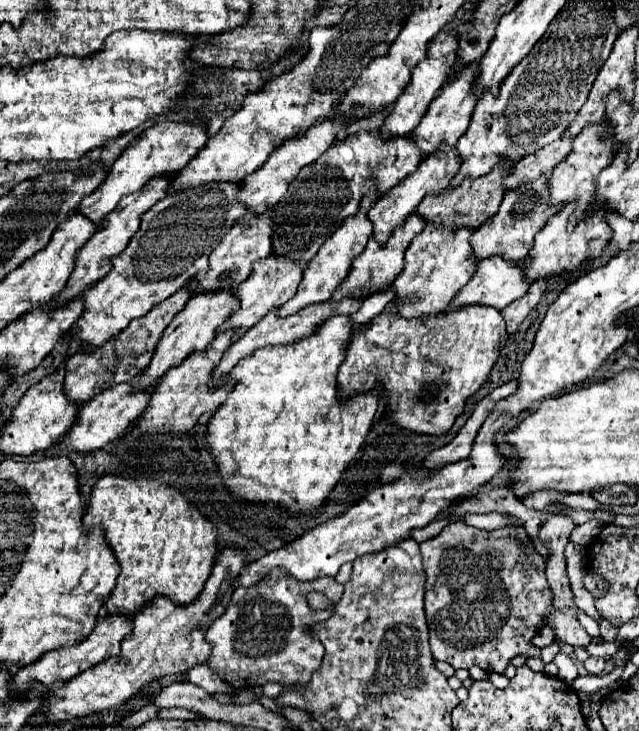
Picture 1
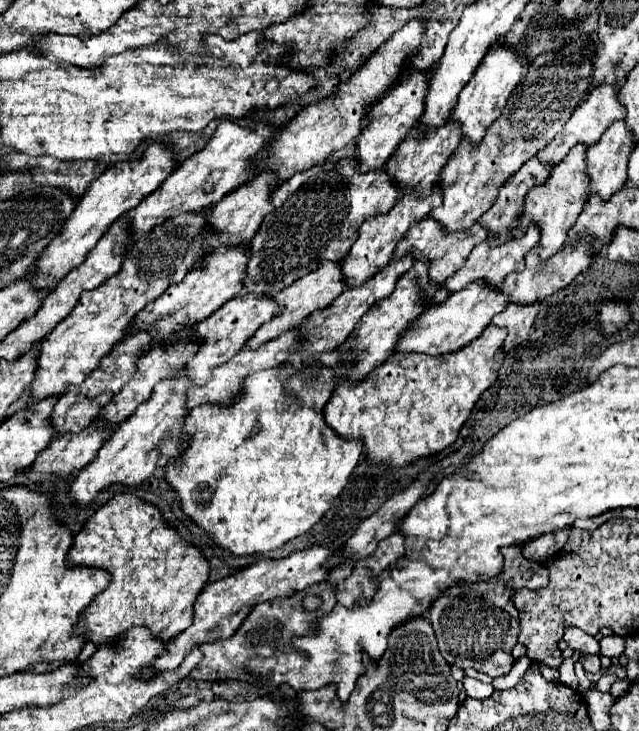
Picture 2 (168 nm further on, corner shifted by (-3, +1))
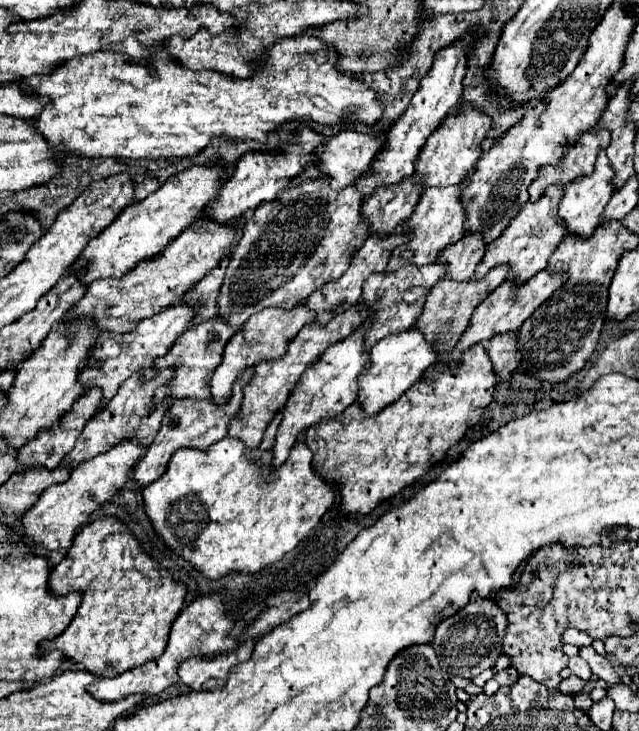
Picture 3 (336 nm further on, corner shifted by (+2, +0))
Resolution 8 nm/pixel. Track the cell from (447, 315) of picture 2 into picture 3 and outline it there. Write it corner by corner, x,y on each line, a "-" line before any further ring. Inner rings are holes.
417,326
389,334
371,348
371,370
367,370
363,378
359,378
359,404
365,408
367,414
373,414
375,410
381,410
383,406
395,402
395,398
411,388
419,380
423,370
431,366
437,358
439,354
435,352
433,344

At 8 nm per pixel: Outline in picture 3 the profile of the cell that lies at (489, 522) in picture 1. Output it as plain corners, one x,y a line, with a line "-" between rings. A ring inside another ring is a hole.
583,646
583,648
579,648
579,656
581,656
583,660
587,660
587,664
589,664
591,670
593,670
593,674
597,674
597,676
599,676
601,680
605,680
607,684
617,684
617,682
621,682
619,676
615,674
615,670
611,668
611,664
609,664
601,654
597,654
593,646

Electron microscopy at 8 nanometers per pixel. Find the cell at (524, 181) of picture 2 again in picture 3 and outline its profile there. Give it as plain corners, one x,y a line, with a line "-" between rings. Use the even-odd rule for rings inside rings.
469,232
459,242
447,246
439,260
449,262
447,276
453,280
469,280
475,272
475,268
481,264
485,256
487,242
483,238
483,232

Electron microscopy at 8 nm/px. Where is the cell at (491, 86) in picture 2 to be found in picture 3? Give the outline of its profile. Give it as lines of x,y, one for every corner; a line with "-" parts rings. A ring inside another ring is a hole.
465,104
463,110
457,110
455,114
449,114
441,126
429,136
425,148
419,154
419,160
415,164
417,180
427,186
453,186
461,182
477,164
481,156
481,142
491,130
491,116
475,110
471,104

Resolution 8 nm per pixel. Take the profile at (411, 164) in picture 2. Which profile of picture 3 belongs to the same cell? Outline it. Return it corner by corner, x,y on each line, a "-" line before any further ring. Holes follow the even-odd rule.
415,174
391,186
379,186
363,204
363,214
371,216
371,222
375,222
371,234
379,234
379,230
395,230
395,226
407,222
421,192
423,188
415,182

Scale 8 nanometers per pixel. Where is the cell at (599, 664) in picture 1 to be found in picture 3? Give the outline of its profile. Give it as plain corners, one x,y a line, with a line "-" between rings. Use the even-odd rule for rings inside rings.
575,656
575,658
569,658
569,670
575,674
575,676
579,676
581,680
589,680
591,678
591,668
587,666
587,662
583,660
583,658
579,658
579,656

